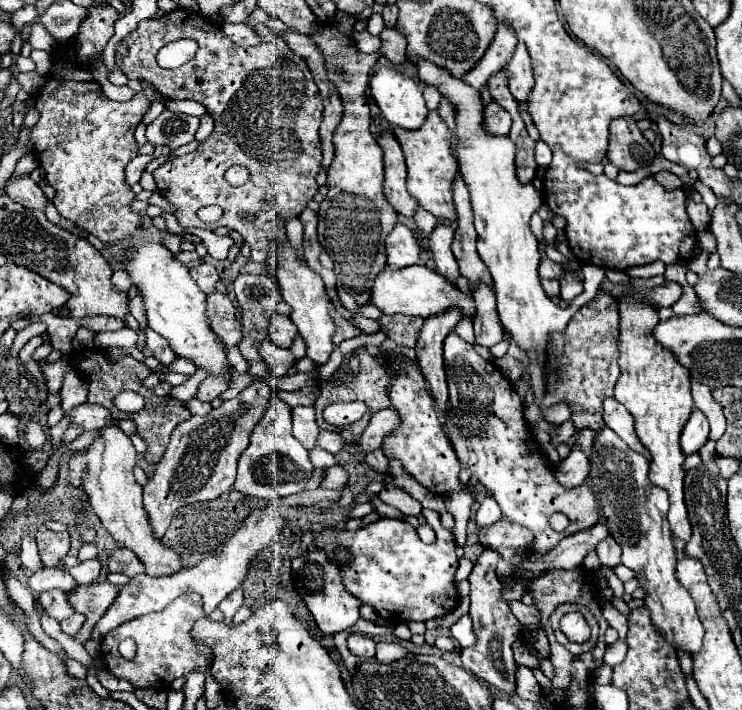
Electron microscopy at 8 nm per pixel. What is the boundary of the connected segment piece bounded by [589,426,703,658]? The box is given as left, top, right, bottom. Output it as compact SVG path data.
M603 426L589 456L589 484L597 492L601 516L609 524L611 536L621 542L621 564L635 572L635 580L645 590L645 608L651 614L651 624L661 630L665 640L671 640L675 650L687 652L691 658L701 650L703 626L695 614L691 594L675 578L675 550L667 522L667 494L649 482L649 462L633 452L609 426Z

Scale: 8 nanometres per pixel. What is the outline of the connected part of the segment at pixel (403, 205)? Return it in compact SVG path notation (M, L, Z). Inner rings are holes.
M383 130L377 138L377 144L383 150L383 164L385 164L385 182L383 192L387 196L387 202L401 214L401 216L413 216L417 208L417 200L409 196L405 188L407 178L407 166L403 160L401 146L391 130Z

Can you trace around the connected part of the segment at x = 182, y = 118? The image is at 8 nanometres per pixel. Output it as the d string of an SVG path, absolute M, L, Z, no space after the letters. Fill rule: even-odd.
M165 110L147 126L147 140L153 146L163 144L175 150L183 144L189 144L195 138L197 128L199 128L197 116L175 114L171 110Z

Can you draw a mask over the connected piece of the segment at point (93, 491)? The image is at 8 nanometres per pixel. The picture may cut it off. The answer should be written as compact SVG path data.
M107 426L101 430L99 438L85 452L89 470L85 474L85 492L93 512L99 516L103 528L125 548L133 550L143 562L147 576L171 576L183 568L181 558L175 550L163 546L163 542L153 534L149 516L143 508L143 488L133 478L135 468L135 448L129 436L119 426Z

